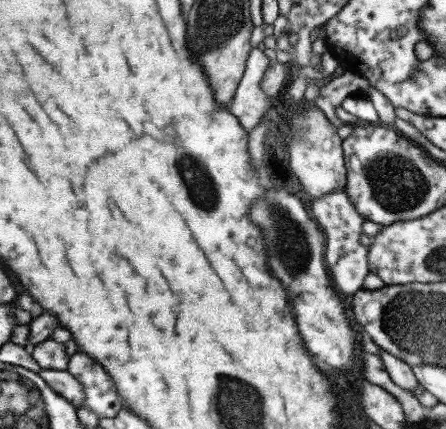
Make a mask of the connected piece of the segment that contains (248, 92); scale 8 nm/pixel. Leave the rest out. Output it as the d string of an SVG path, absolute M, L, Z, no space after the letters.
M252 49L245 61L242 78L227 106L229 112L239 119L239 125L249 133L270 108L271 98L264 96L260 90L260 81L269 59L258 49Z

